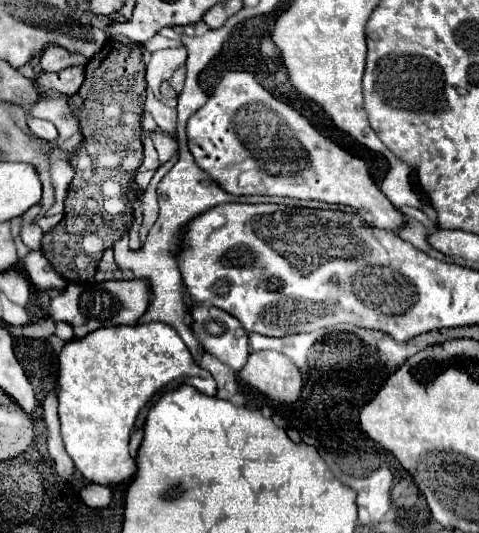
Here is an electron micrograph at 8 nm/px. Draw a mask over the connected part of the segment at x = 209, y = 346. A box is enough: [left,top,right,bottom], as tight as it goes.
[192,306,248,372]

